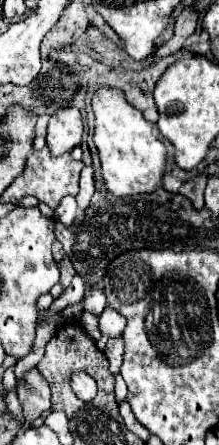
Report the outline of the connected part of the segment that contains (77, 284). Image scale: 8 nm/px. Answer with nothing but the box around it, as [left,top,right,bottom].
[50,276,86,312]

